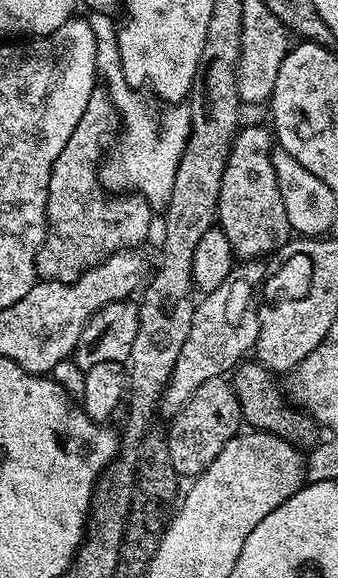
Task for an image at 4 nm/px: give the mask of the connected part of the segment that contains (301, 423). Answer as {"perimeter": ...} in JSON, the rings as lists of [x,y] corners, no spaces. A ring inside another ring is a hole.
{"perimeter":[[[254,359],[240,364],[234,370],[233,376],[230,378],[231,387],[239,400],[239,409],[245,415],[246,424],[251,424],[248,426],[254,427],[256,430],[277,435],[281,439],[285,439],[285,443],[289,443],[300,451],[314,449],[321,440],[320,425],[310,415],[292,404],[285,396],[280,382],[278,385],[275,381],[278,381],[276,374]]]}

